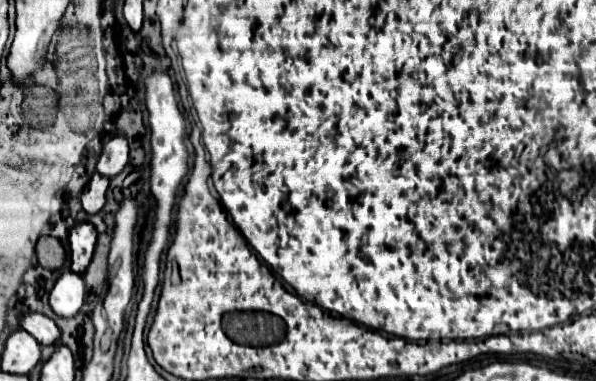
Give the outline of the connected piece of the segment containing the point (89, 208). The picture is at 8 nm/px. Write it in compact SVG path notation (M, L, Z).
M95 173L89 181L89 185L85 187L85 191L81 193L81 207L87 211L87 213L99 213L105 205L105 191L109 187L109 179Z

